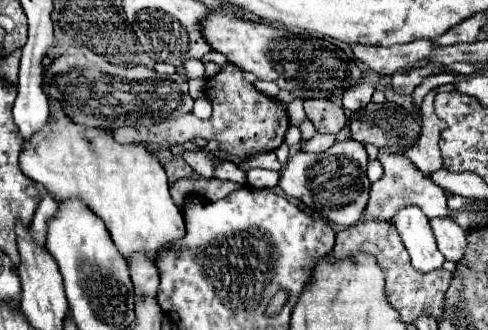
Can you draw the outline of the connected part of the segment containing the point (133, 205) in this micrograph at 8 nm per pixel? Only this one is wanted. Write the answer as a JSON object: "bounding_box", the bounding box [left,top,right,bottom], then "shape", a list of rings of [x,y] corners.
{"bounding_box":[20,109,184,261],"shape":[[[62,109],[50,111],[50,119],[46,127],[40,129],[24,145],[20,153],[20,169],[32,181],[44,185],[54,195],[56,201],[70,197],[82,199],[106,223],[116,247],[122,251],[126,259],[130,259],[132,253],[142,251],[148,255],[148,259],[154,261],[156,253],[162,247],[182,239],[184,217],[168,193],[166,173],[160,161],[152,155],[152,151],[146,149],[144,145],[120,145],[112,139],[112,133],[106,129],[76,125],[70,117],[66,117]]]}

